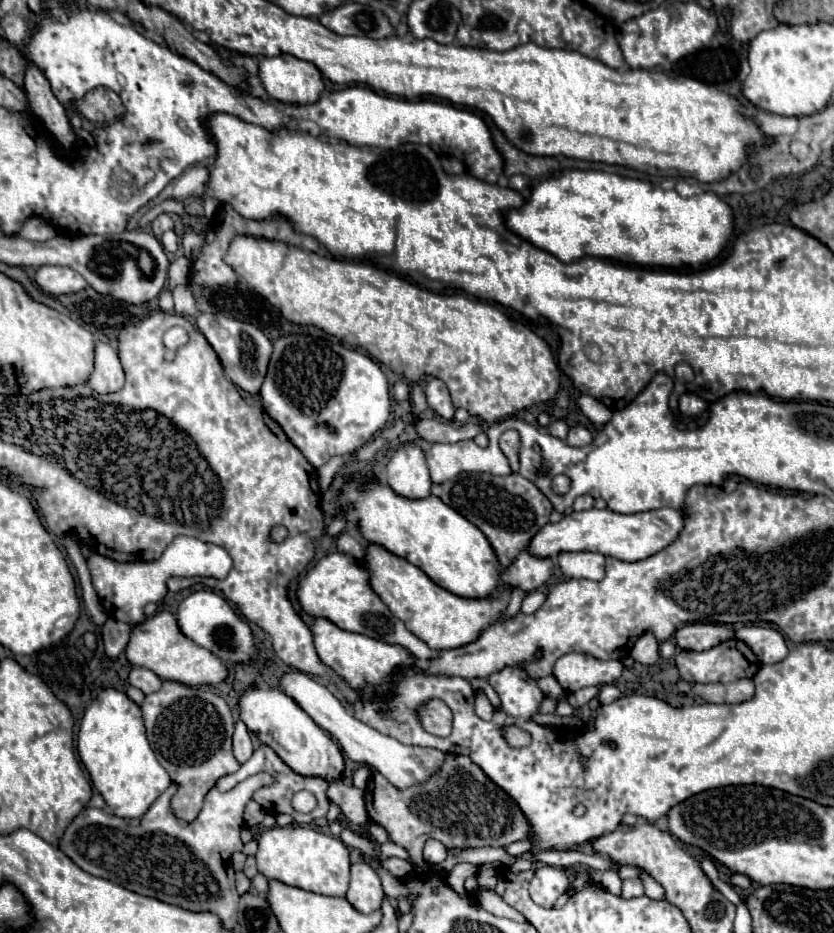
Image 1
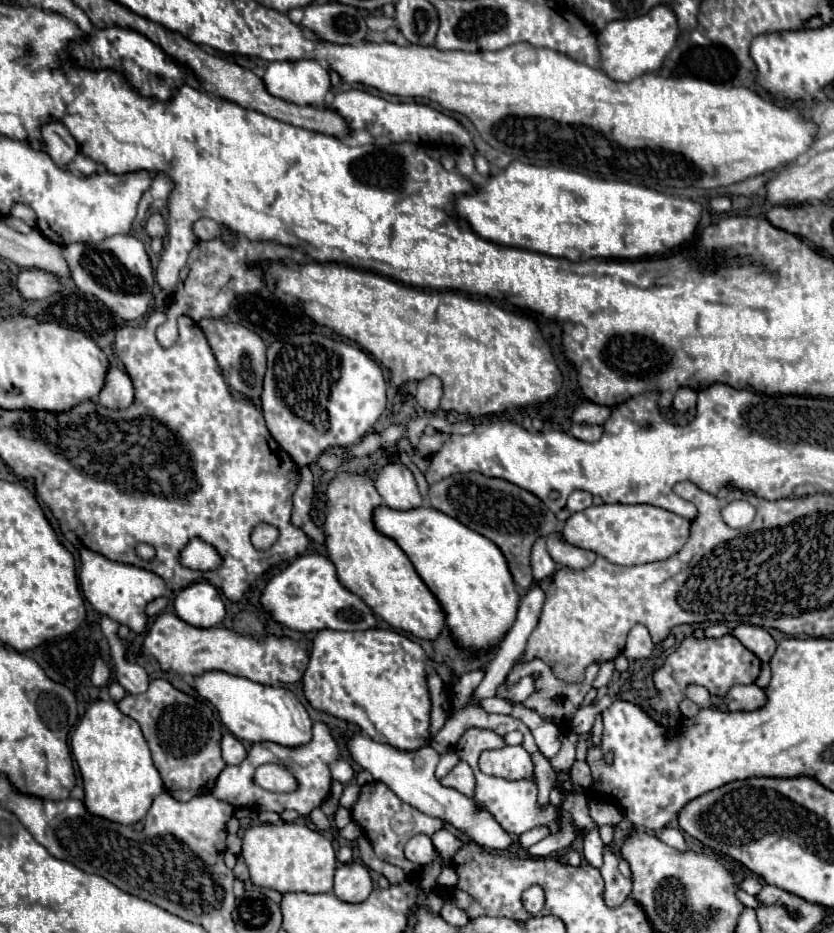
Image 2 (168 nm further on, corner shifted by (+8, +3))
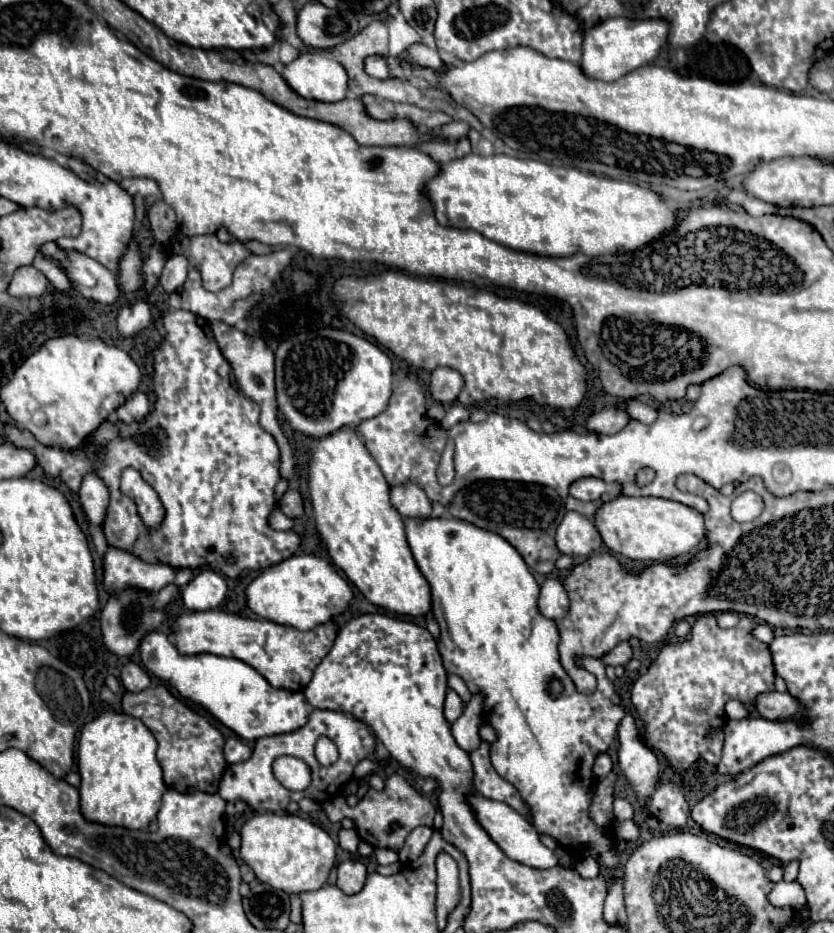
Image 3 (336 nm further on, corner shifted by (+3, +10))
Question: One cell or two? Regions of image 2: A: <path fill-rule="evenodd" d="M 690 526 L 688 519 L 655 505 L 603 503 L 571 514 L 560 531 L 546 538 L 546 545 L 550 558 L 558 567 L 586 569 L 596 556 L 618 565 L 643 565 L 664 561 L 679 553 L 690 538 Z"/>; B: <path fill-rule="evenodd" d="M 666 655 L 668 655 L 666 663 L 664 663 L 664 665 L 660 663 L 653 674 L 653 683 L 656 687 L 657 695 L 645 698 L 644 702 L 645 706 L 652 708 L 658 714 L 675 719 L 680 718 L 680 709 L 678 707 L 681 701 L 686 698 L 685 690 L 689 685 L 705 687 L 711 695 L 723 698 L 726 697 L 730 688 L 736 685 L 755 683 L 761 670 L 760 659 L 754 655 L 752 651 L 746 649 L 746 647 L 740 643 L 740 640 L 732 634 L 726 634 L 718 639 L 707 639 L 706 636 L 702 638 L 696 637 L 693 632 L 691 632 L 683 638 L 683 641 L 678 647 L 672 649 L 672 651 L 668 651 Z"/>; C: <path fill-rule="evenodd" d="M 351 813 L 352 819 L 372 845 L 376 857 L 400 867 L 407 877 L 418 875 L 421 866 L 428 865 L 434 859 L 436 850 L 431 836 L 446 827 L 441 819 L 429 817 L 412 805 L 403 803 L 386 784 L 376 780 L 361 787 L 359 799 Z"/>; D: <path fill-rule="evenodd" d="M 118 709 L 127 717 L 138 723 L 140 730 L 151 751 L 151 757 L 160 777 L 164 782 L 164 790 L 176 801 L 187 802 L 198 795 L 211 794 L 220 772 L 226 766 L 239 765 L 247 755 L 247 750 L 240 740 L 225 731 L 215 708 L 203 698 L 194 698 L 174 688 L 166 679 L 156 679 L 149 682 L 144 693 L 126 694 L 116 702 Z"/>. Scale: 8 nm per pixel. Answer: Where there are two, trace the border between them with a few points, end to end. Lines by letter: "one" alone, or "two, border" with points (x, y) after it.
A: two, border (560, 531), (560, 535), (567, 542), (592, 550), (597, 555)
B: one
C: two, border (430, 836), (423, 833), (415, 834), (403, 846), (403, 854), (411, 862), (420, 866)
D: two, border (224, 730), (220, 740), (220, 754), (227, 765)

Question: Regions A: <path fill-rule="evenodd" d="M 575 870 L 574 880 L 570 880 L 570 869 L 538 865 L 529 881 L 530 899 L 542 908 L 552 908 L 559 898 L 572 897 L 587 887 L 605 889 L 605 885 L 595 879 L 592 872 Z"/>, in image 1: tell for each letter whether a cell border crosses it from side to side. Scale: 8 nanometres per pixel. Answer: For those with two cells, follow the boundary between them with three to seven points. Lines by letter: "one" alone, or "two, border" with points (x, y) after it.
A: one

